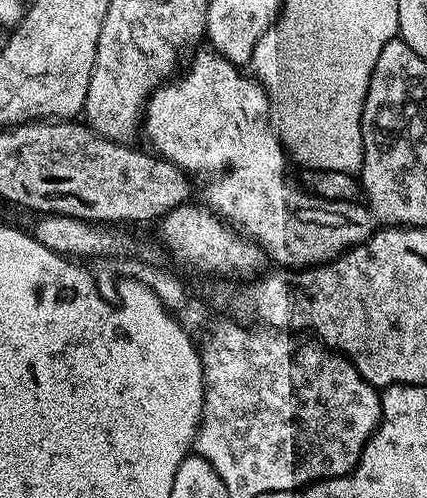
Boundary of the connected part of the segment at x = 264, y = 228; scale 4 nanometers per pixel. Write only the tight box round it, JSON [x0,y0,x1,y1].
[140,47,368,267]

